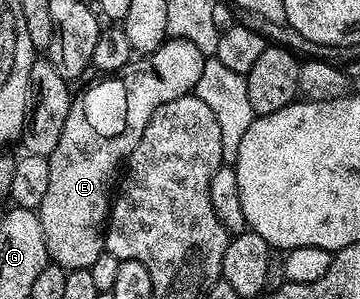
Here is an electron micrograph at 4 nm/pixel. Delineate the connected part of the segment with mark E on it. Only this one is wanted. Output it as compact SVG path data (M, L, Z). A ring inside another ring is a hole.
M169 37L153 53L148 54L147 59L134 60L120 73L97 79L101 81L95 82L86 93L73 97L67 123L63 123L63 135L59 135L59 143L48 158L51 180L39 210L43 239L46 240L46 249L52 264L61 265L66 271L89 269L95 259L99 259L99 255L105 252L105 231L111 208L111 194L123 166L128 162L131 151L139 147L139 139L143 139L143 131L147 131L147 123L153 112L163 103L171 103L171 99L187 97L194 92L206 58L207 54L199 51L195 43Z

